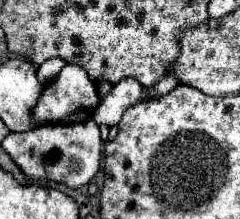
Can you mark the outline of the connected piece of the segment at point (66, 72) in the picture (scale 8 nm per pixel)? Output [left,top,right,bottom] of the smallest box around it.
[35,64,99,124]

